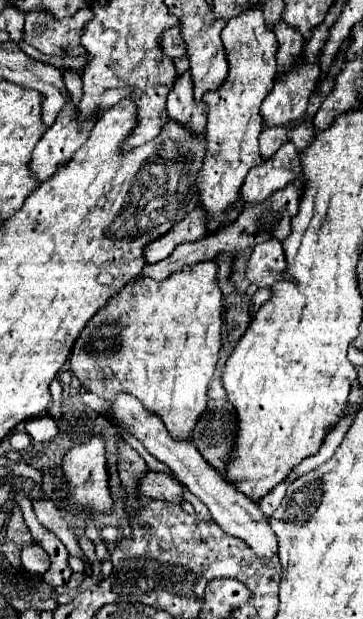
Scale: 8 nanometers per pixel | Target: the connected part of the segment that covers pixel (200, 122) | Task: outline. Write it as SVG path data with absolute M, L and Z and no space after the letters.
M186 72L182 78L176 80L172 92L168 94L166 112L170 120L180 122L184 128L192 130L192 134L200 134L206 128L206 116L202 102L192 98L192 80Z

